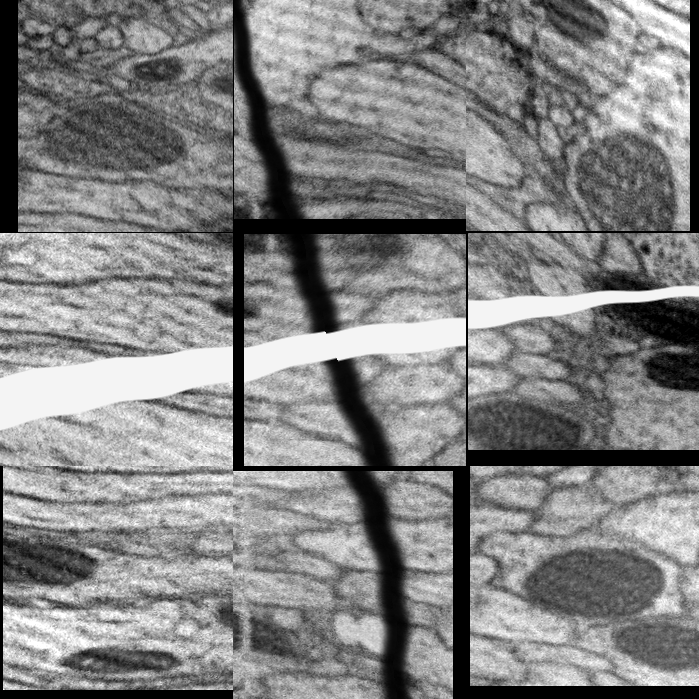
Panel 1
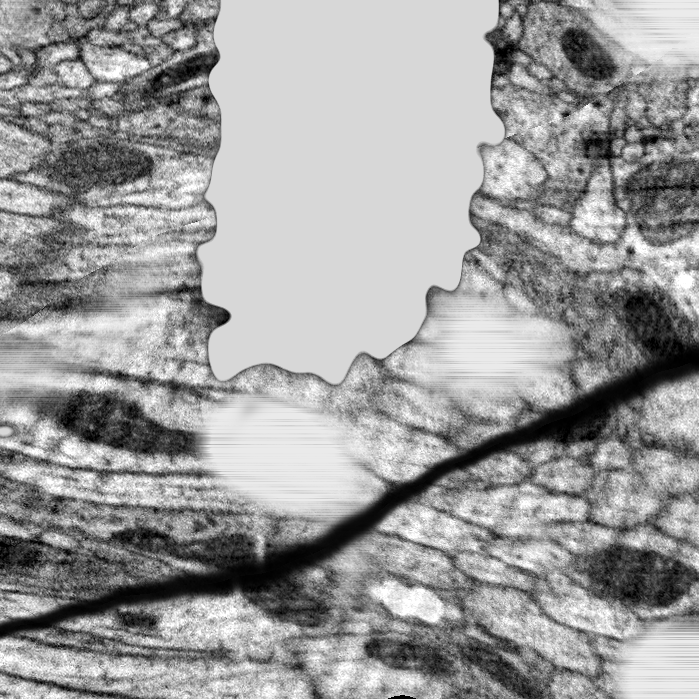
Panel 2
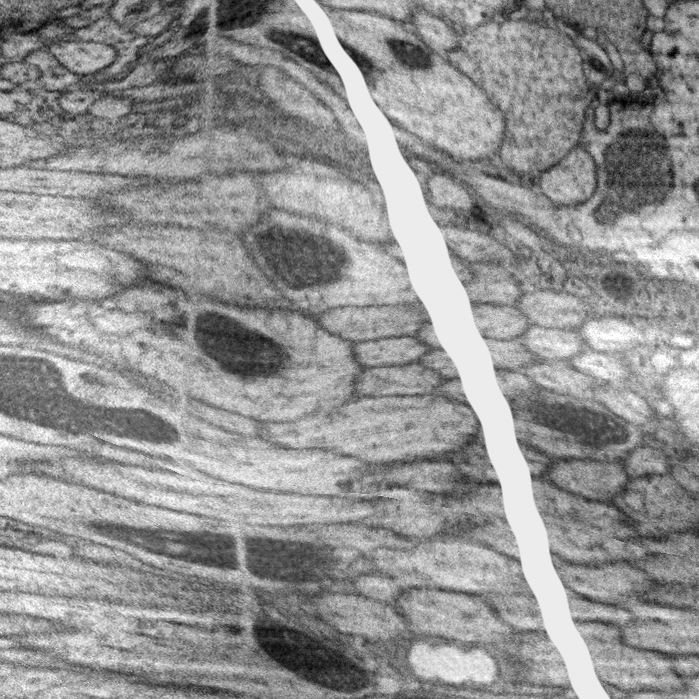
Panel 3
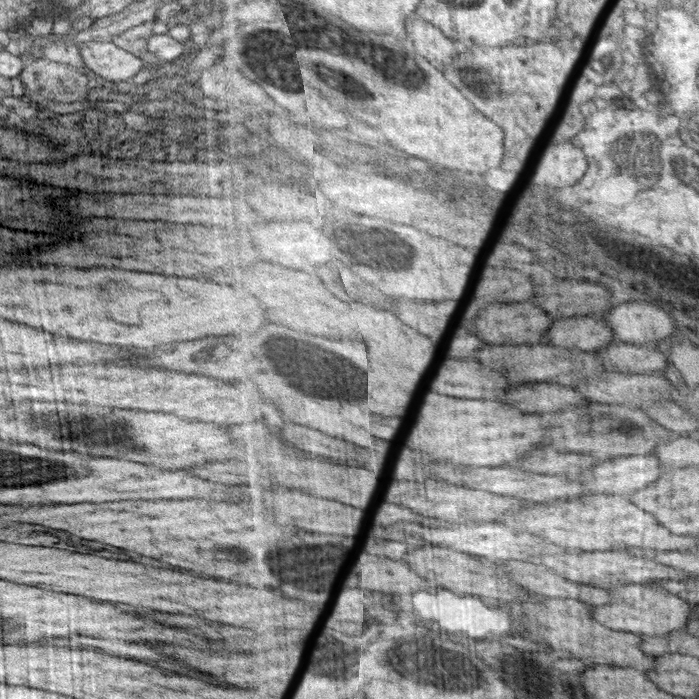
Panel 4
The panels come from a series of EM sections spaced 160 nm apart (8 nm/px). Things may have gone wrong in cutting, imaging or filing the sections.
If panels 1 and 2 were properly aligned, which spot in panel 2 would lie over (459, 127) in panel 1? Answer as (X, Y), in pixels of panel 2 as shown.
(497, 174)

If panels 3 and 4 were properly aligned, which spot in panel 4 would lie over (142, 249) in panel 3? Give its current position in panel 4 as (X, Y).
(179, 280)

